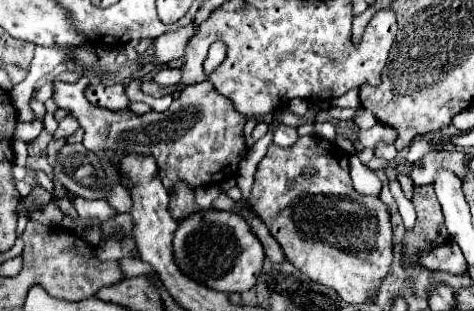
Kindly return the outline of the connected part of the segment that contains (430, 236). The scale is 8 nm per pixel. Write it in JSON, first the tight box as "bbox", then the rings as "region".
{"bbox":[403,185,451,257],"region":[[[431,185],[415,187],[413,205],[417,211],[417,223],[413,227],[413,233],[407,233],[403,239],[405,255],[415,257],[419,251],[427,251],[437,245],[449,243],[451,237],[443,227],[441,205],[435,197],[435,191],[431,191]]]}

